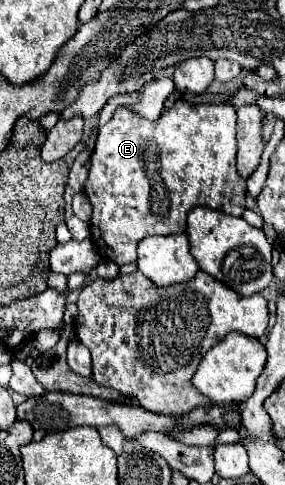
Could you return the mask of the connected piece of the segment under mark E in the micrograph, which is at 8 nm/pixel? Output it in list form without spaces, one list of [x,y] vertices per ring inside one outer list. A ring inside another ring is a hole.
[[[176,100],[174,106],[170,110],[164,110],[156,122],[140,118],[130,110],[118,108],[114,112],[114,116],[110,118],[110,122],[100,126],[98,142],[96,142],[90,164],[92,164],[90,174],[88,174],[88,180],[84,186],[84,194],[88,196],[88,200],[92,204],[90,238],[96,244],[98,252],[106,260],[116,262],[118,266],[128,264],[128,262],[136,262],[136,248],[138,248],[138,242],[142,238],[154,236],[154,234],[182,234],[182,232],[186,232],[186,216],[188,216],[190,208],[194,208],[194,206],[210,206],[214,210],[223,210],[232,216],[242,216],[242,212],[246,208],[246,180],[236,172],[236,110],[230,104],[186,104],[184,100]]]

